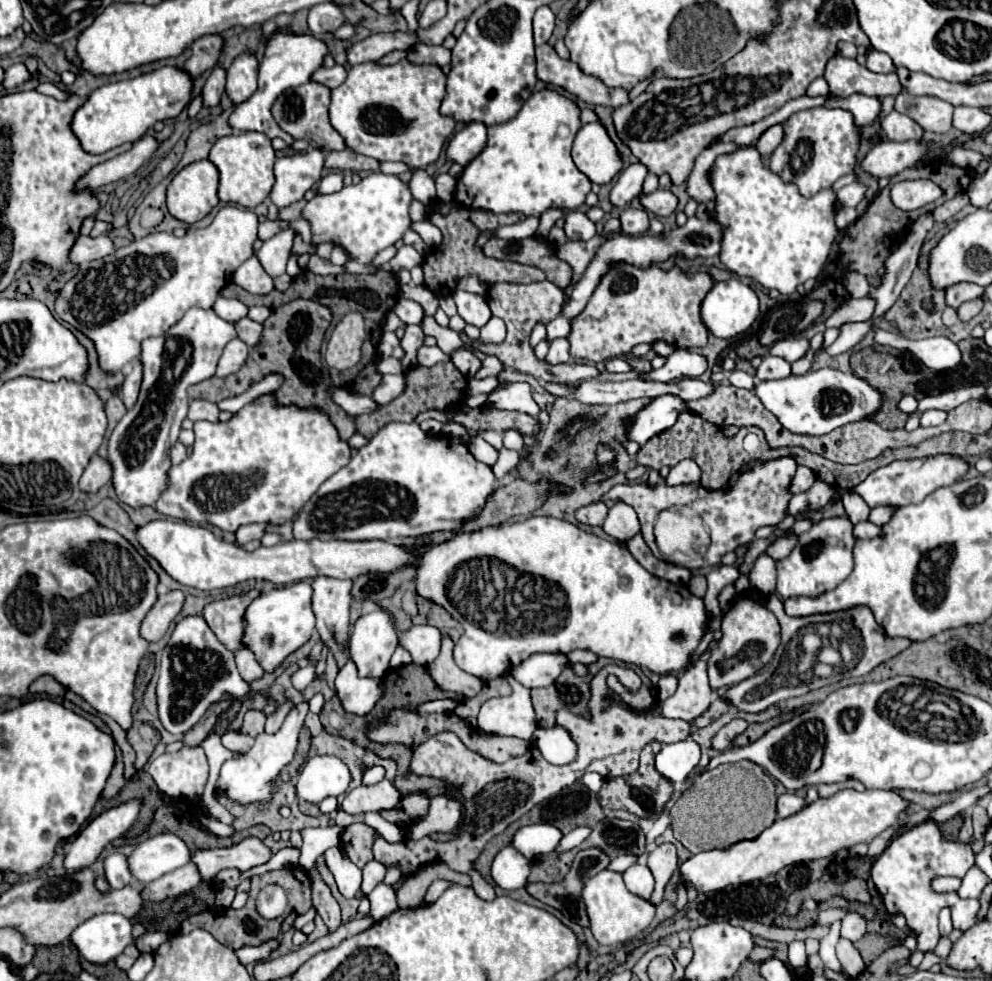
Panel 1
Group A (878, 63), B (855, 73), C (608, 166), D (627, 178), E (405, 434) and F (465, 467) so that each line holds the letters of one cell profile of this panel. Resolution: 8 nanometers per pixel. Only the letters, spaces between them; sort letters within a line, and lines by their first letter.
A
B
C
D
E F

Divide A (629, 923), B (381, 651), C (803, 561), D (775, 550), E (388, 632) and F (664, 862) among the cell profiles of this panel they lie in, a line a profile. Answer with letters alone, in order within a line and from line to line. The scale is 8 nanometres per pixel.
A
B E
C
D
F

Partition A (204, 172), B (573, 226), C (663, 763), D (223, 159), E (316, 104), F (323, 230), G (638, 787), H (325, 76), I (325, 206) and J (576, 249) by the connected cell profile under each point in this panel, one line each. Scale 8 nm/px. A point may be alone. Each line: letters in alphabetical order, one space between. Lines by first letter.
A
B
C
D
E
F I
G
H
J

